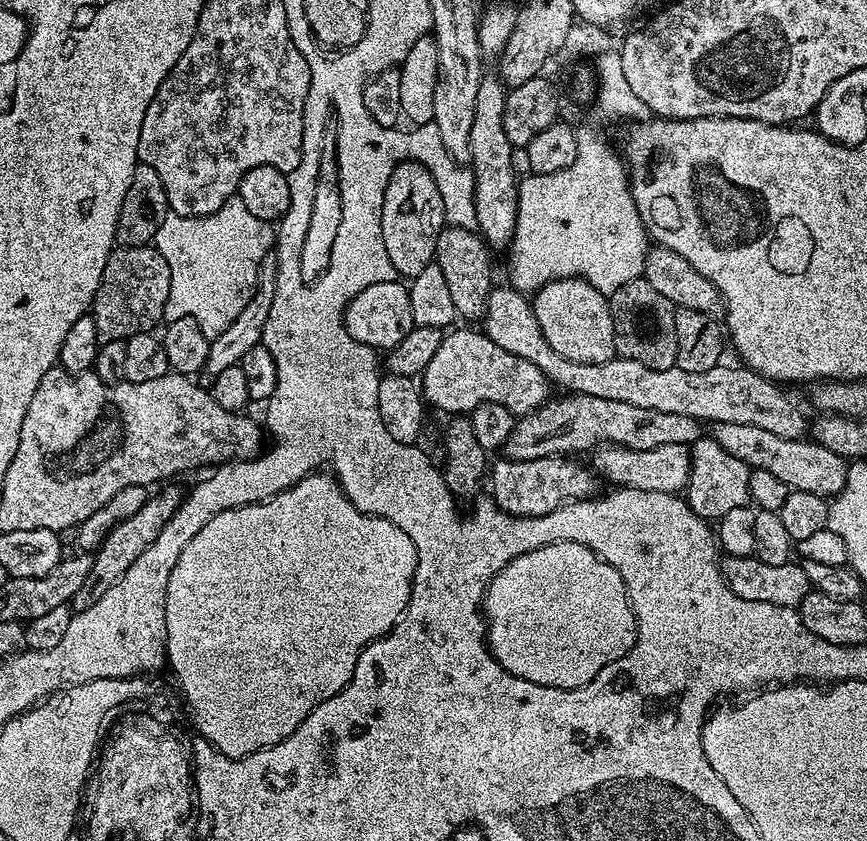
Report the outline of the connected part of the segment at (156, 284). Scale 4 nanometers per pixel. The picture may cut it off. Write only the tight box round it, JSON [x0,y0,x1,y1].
[90,246,170,344]

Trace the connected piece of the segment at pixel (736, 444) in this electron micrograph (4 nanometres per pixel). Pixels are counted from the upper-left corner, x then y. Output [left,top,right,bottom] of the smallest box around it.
[714,424,849,498]

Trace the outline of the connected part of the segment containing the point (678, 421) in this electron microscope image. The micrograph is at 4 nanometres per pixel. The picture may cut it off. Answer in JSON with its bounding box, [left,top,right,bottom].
[502,394,701,460]

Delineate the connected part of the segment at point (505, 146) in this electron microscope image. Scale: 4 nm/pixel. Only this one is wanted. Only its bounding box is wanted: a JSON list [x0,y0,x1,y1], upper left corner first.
[470,75,518,249]

